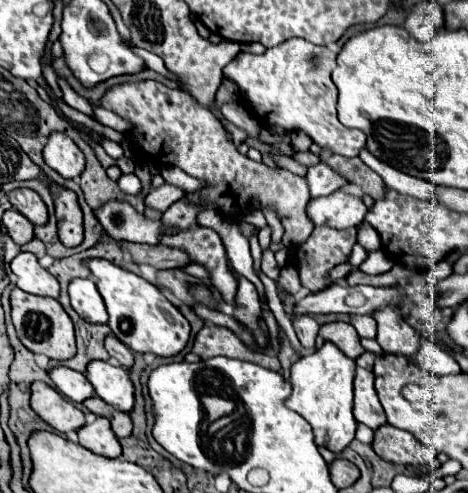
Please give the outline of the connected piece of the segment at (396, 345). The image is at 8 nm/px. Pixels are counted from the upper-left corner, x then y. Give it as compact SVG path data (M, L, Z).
M383 308L383 312L375 312L373 318L377 320L377 336L375 340L383 348L385 354L403 354L415 356L421 346L421 334L411 328L395 308Z

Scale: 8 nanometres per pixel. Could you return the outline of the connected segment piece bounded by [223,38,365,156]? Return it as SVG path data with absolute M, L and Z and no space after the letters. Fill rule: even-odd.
M289 38L275 48L267 48L263 54L239 52L223 68L223 78L237 86L251 114L261 124L269 128L283 128L285 132L303 130L315 144L331 150L333 154L359 156L365 148L365 136L337 120L337 88L331 80L333 68L335 54L327 46L319 46L303 38Z

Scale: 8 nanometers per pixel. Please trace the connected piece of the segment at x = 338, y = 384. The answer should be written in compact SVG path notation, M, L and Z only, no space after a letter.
M327 340L319 350L301 356L291 366L291 386L293 392L285 400L285 406L299 412L313 428L317 446L327 446L339 454L353 438L357 420L353 418L353 378L357 362L345 356L331 340Z

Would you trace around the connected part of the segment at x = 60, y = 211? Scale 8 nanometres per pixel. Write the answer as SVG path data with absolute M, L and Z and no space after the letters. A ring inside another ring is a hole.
M51 184L55 196L55 216L59 226L59 240L65 246L77 246L83 240L83 212L77 202L77 194L59 184Z

